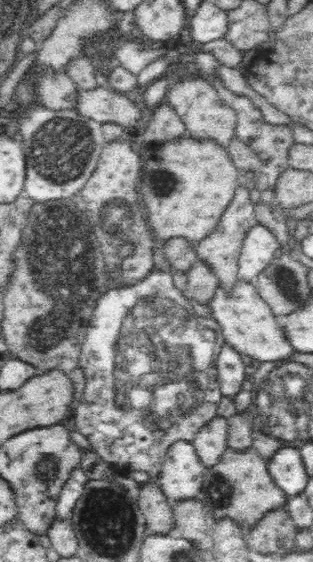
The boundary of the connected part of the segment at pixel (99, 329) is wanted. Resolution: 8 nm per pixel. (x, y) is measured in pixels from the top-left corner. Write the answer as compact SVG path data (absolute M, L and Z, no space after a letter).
M154 270L145 276L140 283L126 285L124 291L108 291L104 297L97 299L96 307L88 323L88 329L80 345L79 365L84 367L87 385L84 397L77 403L78 407L74 411L74 415L76 415L75 425L78 427L79 432L90 441L93 451L101 458L104 458L104 460L115 463L124 472L144 469L148 470L153 477L157 476L162 469L163 459L173 443L180 441L189 442L202 426L206 426L207 423L210 423L217 416L228 419L230 416L237 414L234 413L234 409L232 411L228 409L226 401L230 401L230 397L222 396L217 384L216 361L224 345L226 343L219 323L216 319L208 319L198 315L193 303L188 301L181 294L181 290L174 286L171 271Z

